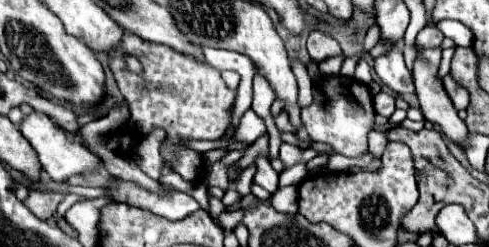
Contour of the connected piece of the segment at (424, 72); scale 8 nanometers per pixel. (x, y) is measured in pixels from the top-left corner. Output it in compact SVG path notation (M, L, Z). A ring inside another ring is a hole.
M423 50L423 60L415 60L413 66L413 80L415 80L415 94L421 104L421 112L425 120L433 122L441 128L443 136L453 140L461 150L467 150L469 130L465 122L457 116L455 106L451 104L449 96L443 92L443 84L439 84L437 68L441 60L441 50ZM427 58L427 64L423 60Z

